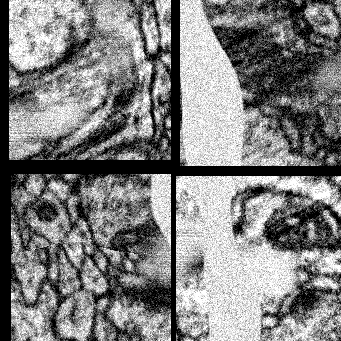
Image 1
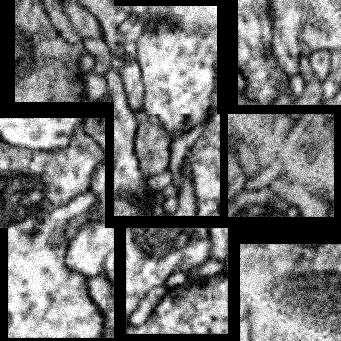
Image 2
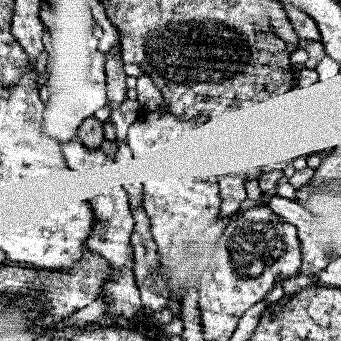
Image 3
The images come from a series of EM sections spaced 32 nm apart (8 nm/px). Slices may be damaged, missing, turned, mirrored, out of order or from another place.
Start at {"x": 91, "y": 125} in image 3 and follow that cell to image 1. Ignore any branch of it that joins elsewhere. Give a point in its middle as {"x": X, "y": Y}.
{"x": 105, "y": 333}

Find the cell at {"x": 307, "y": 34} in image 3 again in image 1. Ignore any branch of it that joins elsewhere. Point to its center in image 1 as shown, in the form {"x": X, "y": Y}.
{"x": 322, "y": 18}

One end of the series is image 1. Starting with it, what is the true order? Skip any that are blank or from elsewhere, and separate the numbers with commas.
1, 2, 3

